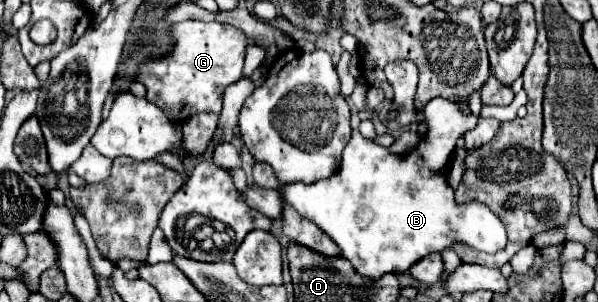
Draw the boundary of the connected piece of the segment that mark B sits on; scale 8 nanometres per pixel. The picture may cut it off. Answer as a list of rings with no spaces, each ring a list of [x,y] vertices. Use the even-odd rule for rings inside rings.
[[[436,98],[436,100],[430,100],[430,102],[426,104],[426,108],[424,108],[424,120],[428,122],[428,132],[426,132],[426,136],[422,136],[420,144],[418,144],[412,152],[408,152],[408,154],[392,154],[388,148],[376,144],[374,140],[364,138],[364,136],[360,134],[360,130],[352,130],[352,138],[350,138],[350,142],[346,144],[346,148],[344,148],[344,152],[342,152],[342,166],[340,166],[340,170],[338,170],[334,176],[324,178],[324,180],[318,180],[318,182],[314,182],[314,184],[304,184],[304,182],[282,182],[282,184],[280,184],[280,196],[282,196],[282,200],[284,200],[286,204],[290,204],[296,212],[300,212],[300,216],[304,216],[306,220],[314,222],[324,234],[328,234],[328,236],[332,238],[332,242],[340,248],[342,256],[348,258],[348,260],[352,262],[352,266],[354,266],[362,276],[368,276],[370,280],[374,280],[376,276],[382,276],[382,274],[386,274],[386,272],[408,272],[408,268],[410,268],[416,260],[420,260],[422,256],[428,256],[430,252],[442,252],[444,248],[452,246],[452,242],[456,242],[456,240],[466,242],[466,244],[470,244],[470,246],[474,246],[476,250],[482,250],[482,252],[498,252],[498,250],[502,250],[502,248],[506,246],[506,232],[504,232],[504,224],[500,224],[500,218],[498,218],[496,214],[492,214],[492,212],[488,210],[488,206],[484,206],[484,204],[480,204],[480,202],[456,204],[456,200],[454,200],[454,190],[452,190],[452,186],[448,184],[446,174],[444,174],[444,170],[446,170],[446,166],[448,166],[448,162],[450,162],[450,156],[452,156],[452,152],[454,152],[454,148],[456,148],[456,140],[458,140],[466,130],[474,128],[476,122],[478,122],[478,118],[476,118],[474,114],[464,116],[450,100]]]

